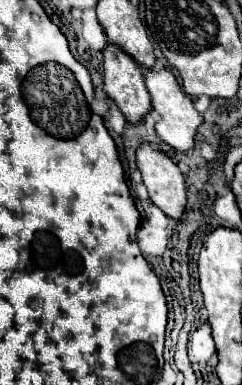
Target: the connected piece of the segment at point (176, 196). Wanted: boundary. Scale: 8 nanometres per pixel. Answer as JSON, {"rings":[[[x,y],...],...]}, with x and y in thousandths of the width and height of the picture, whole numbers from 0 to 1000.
{"rings":[[[583,371],[566,387],[566,434],[591,455],[616,517],[690,564],[748,569],[773,506],[764,465],[731,423],[665,387],[640,387],[624,371]]]}

